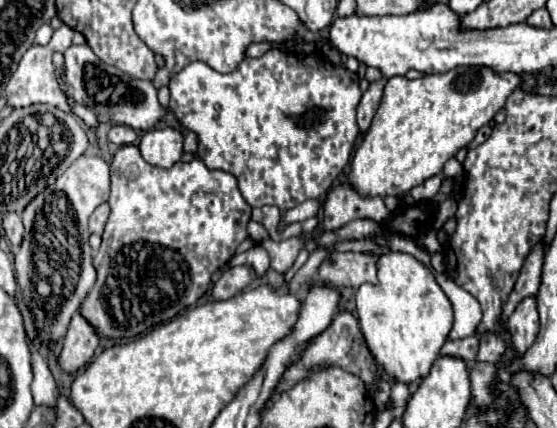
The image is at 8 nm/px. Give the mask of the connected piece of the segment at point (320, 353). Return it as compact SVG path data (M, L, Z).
M339 312L339 314L333 318L331 326L329 326L325 332L321 332L317 338L313 338L313 340L309 342L309 346L307 346L307 350L303 352L301 360L299 360L297 364L293 364L293 366L285 372L285 376L283 376L283 380L281 380L279 388L277 388L277 392L283 392L283 390L291 388L295 382L303 380L309 370L325 368L325 366L335 366L335 364L341 366L341 368L345 368L345 370L349 370L349 372L353 372L353 374L357 374L357 376L361 376L361 380L367 384L369 392L373 392L373 380L375 380L375 372L377 372L377 370L375 370L375 360L373 360L373 356L371 356L371 352L369 352L369 348L367 348L367 344L365 344L365 338L363 338L363 334L361 334L361 330L359 330L357 318L351 316L349 312Z

